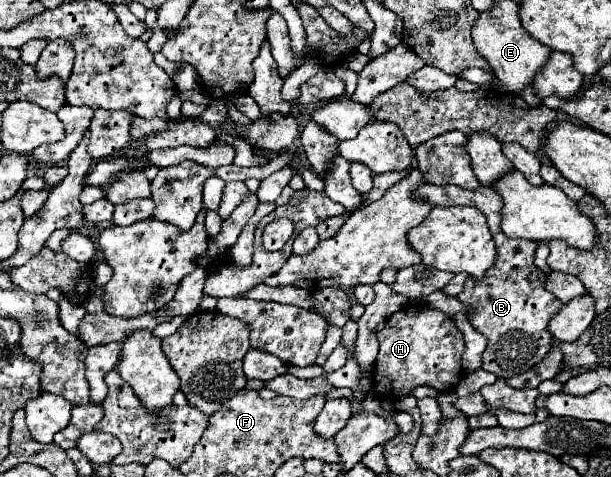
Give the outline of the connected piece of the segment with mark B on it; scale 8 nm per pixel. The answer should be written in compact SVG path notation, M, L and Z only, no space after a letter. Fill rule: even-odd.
M504 233L494 235L496 243L496 261L486 271L486 277L476 281L468 279L464 291L458 299L470 305L470 323L476 331L486 335L488 347L482 355L482 369L490 371L502 379L510 379L532 369L540 363L546 353L552 349L552 335L546 331L548 321L556 311L560 311L560 299L556 299L550 291L544 291L544 273L534 265L534 253L538 243L528 239L510 239ZM524 271L536 271L536 283L528 281Z

